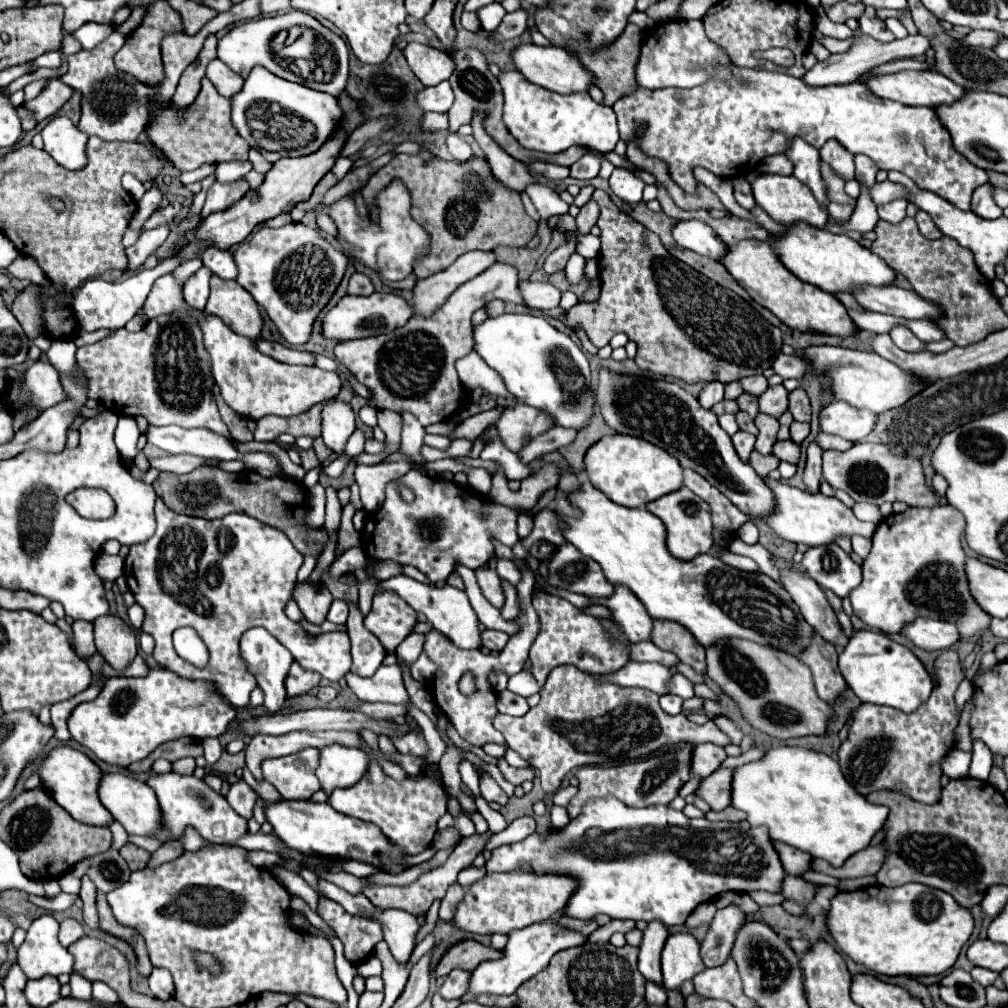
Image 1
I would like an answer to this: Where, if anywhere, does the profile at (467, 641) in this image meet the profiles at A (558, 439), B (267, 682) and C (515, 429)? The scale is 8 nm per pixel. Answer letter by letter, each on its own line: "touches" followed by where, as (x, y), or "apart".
A: apart
B: apart
C: apart

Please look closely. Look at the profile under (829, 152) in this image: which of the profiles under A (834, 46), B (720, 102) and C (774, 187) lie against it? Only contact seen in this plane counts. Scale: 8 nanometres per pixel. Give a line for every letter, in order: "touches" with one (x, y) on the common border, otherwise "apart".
A: apart
B: touches (839, 145)
C: apart

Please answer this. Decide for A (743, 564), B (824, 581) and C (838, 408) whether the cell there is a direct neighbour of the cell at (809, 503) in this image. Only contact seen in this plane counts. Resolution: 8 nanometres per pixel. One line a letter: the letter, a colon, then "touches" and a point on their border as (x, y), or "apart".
A: apart
B: touches (822, 545)
C: apart

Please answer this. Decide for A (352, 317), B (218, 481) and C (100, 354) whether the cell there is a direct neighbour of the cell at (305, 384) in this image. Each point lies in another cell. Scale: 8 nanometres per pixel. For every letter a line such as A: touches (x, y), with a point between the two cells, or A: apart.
A: apart
B: apart
C: touches (204, 344)

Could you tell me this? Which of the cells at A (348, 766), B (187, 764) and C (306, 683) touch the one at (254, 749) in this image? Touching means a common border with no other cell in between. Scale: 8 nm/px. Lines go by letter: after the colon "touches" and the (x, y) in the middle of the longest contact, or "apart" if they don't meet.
A: touches (339, 743)
B: apart
C: apart

